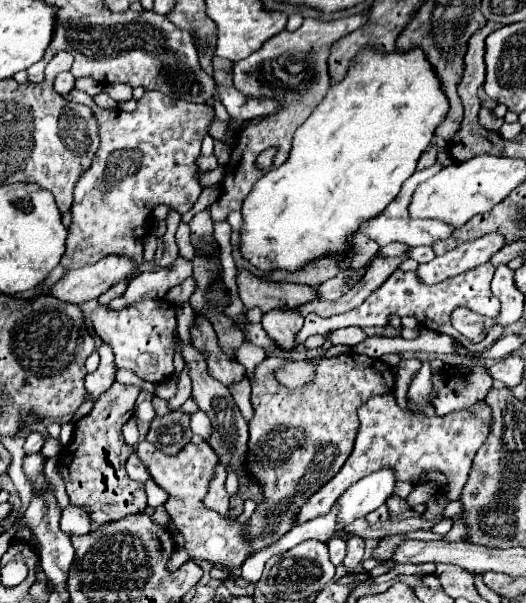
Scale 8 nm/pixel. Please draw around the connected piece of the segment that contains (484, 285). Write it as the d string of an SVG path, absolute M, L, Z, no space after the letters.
M488 262L488 264L482 264L480 268L474 268L474 270L468 270L460 276L454 276L454 278L448 278L444 282L438 282L438 284L432 284L432 286L426 286L422 284L414 272L402 272L402 270L396 270L378 290L374 290L358 308L350 310L350 312L344 312L344 314L338 314L338 316L332 316L332 318L320 318L316 314L308 314L306 320L304 320L304 326L302 326L302 332L298 332L296 336L296 342L302 346L306 342L308 336L312 334L326 334L330 330L336 330L336 328L344 328L344 326L386 326L388 324L388 316L390 314L398 314L400 318L402 316L414 316L420 326L428 328L428 330L434 330L434 332L442 332L442 334L450 334L454 336L460 344L464 344L468 350L472 352L482 352L486 348L490 348L502 334L502 328L500 326L494 326L490 330L490 334L478 342L478 344L470 344L468 338L464 338L458 330L454 330L452 322L450 322L450 314L454 308L458 306L464 306L476 314L482 314L482 316L490 316L494 318L500 311L500 301L494 300L494 295L490 292L490 278L494 274L494 266Z

